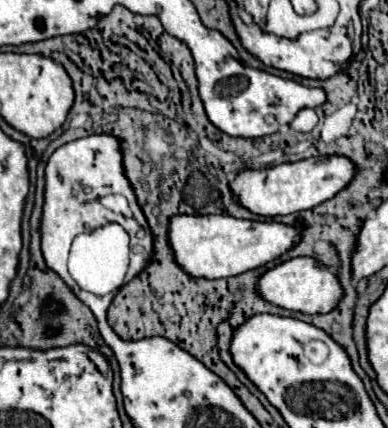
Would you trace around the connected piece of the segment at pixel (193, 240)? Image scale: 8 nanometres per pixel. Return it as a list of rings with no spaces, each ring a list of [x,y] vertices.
[[[177,214],[169,220],[167,244],[173,250],[175,264],[185,268],[185,274],[193,278],[229,278],[245,270],[263,266],[283,252],[287,252],[297,240],[299,230],[295,226],[285,226],[279,222],[255,222],[255,220],[237,220],[225,214],[219,216],[189,216]]]

